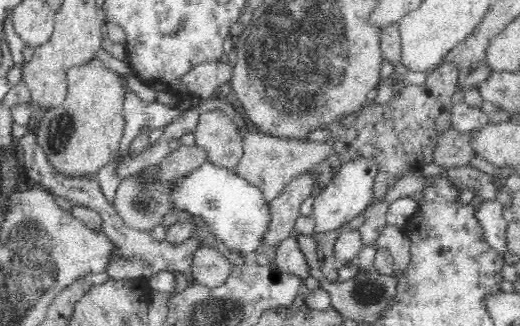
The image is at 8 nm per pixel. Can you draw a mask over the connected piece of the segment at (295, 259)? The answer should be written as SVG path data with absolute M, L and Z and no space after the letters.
M295 237L283 239L277 244L276 257L273 264L283 273L297 277L304 282L311 276L311 265L302 253L300 242Z

